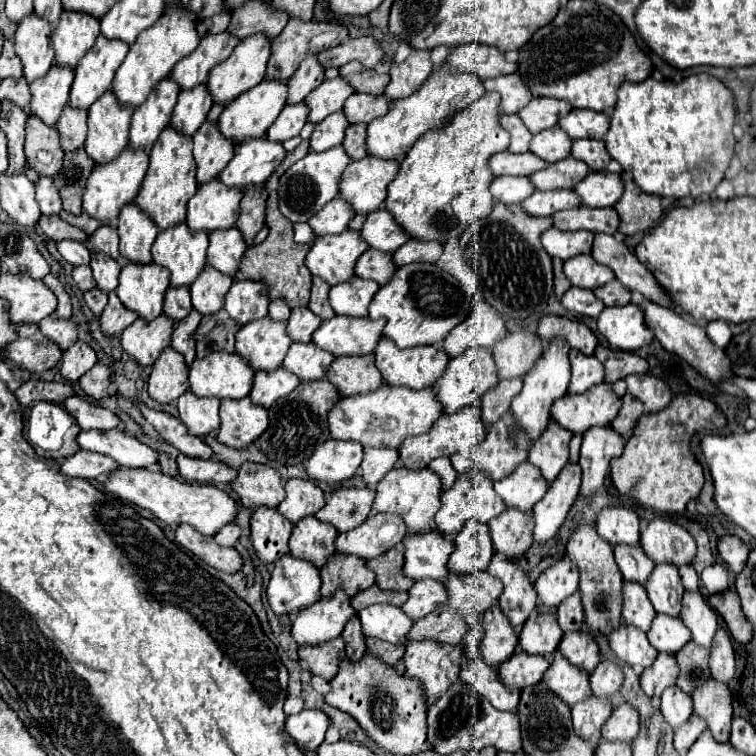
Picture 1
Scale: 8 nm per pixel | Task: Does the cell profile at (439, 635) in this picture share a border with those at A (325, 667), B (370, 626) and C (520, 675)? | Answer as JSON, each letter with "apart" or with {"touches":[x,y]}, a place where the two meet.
{"A":"apart","B":{"touches":[407,633]},"C":"apart"}

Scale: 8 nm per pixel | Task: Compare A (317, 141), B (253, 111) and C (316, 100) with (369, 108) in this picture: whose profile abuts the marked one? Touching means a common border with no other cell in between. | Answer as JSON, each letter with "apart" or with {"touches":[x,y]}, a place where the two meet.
{"A":{"touches":[345,117]},"B":"apart","C":{"touches":[346,99]}}

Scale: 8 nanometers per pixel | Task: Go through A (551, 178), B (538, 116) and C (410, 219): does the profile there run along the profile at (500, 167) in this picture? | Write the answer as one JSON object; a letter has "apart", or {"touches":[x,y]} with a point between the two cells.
{"A":{"touches":[538,170]},"B":"apart","C":{"touches":[490,157]}}

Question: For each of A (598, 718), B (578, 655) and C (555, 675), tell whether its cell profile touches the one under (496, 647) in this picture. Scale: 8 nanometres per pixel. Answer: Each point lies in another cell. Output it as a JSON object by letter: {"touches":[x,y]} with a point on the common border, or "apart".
{"A":"apart","B":"apart","C":"apart"}

